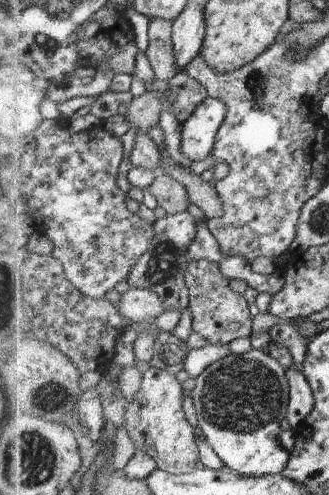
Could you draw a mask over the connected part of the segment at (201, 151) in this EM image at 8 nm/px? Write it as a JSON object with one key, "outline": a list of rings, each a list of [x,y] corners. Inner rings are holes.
{"outline":[[[218,98],[206,99],[198,110],[183,125],[183,152],[190,156],[192,161],[203,161],[209,155],[214,154],[217,137],[220,129],[224,126],[228,116],[226,103]]]}

